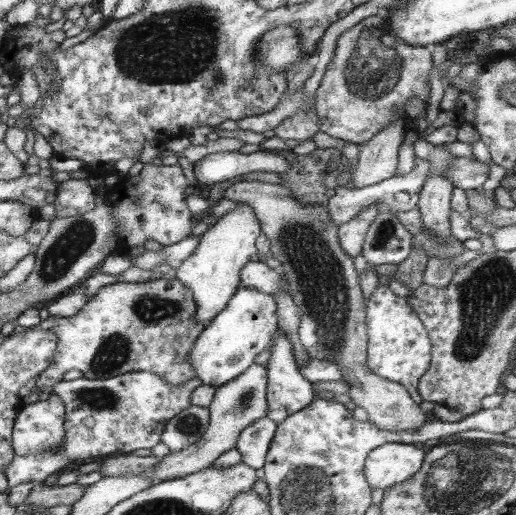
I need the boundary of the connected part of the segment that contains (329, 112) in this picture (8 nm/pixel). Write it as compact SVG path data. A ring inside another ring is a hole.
M372 16L360 20L354 27L346 30L337 39L335 52L324 71L320 87L315 95L315 111L320 119L320 129L336 139L357 143L362 146L377 136L386 125L393 121L397 112L404 114L406 103L412 97L427 101L430 97L428 77L432 71L433 47L408 45L402 39L394 37L389 31L385 16Z

